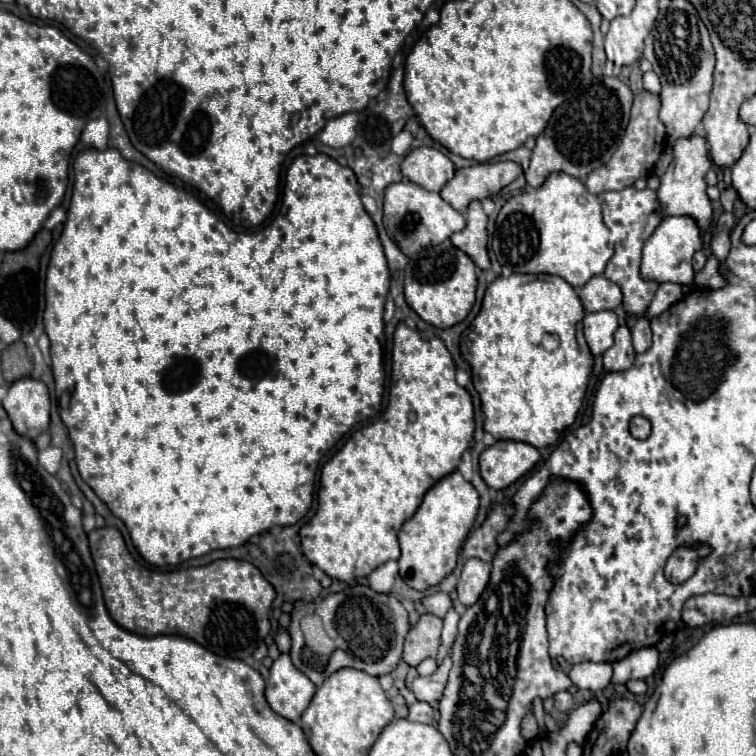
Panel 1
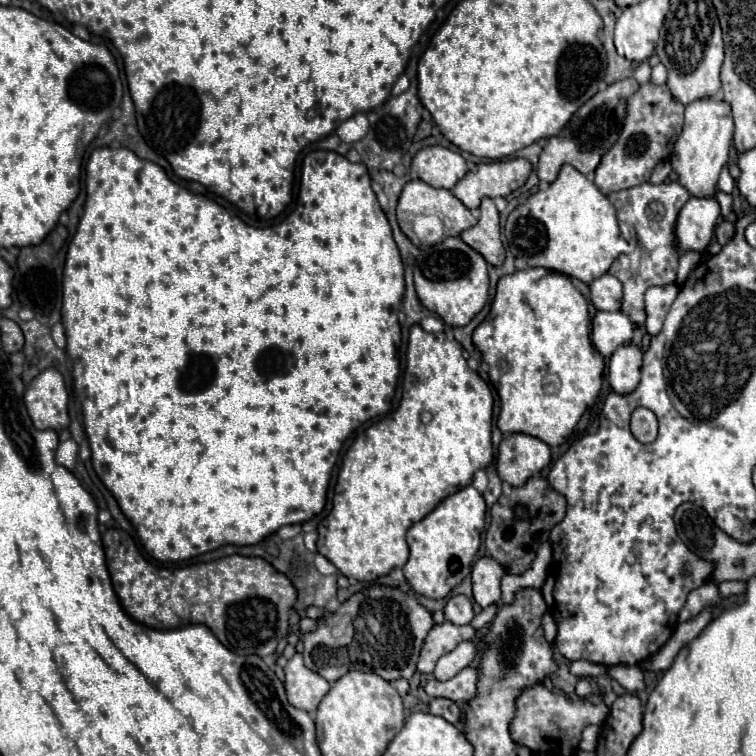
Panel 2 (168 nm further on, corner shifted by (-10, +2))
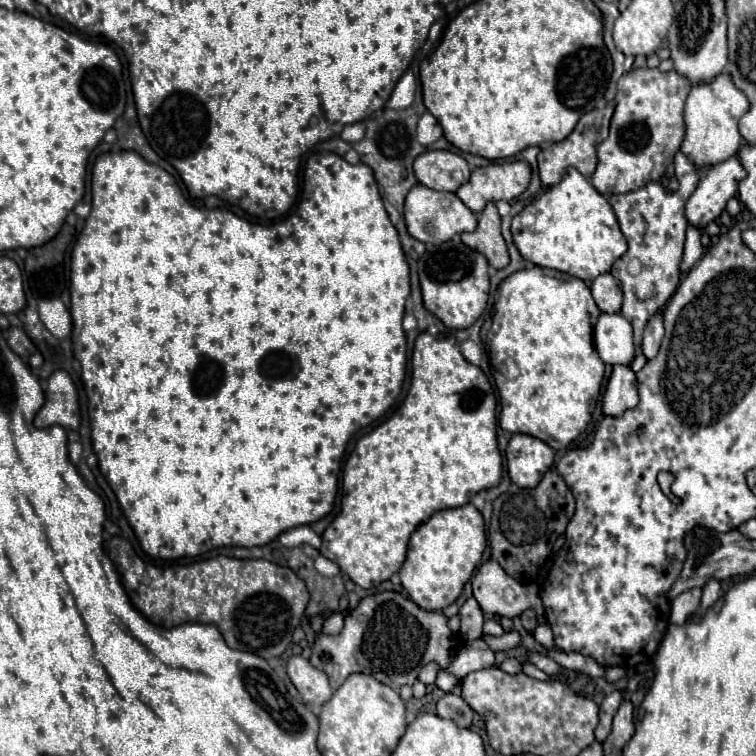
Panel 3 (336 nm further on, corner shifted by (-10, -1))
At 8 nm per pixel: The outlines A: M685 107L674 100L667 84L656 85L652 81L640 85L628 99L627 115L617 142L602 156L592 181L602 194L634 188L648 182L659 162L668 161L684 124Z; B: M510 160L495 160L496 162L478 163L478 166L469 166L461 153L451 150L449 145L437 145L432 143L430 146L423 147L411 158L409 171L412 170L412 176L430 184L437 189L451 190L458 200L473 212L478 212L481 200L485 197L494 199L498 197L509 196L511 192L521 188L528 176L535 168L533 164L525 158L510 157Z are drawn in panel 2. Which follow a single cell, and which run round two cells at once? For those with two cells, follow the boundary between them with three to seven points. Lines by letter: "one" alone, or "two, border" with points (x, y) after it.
A: one
B: two, border (470, 167), (451, 188), (451, 191)

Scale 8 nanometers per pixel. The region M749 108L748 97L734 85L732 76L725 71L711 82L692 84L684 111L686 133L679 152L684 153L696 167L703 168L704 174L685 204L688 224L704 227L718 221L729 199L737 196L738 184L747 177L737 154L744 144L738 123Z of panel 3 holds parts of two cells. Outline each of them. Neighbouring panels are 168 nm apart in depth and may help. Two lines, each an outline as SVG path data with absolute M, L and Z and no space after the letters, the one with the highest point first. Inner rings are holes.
M725 71L716 75L711 82L692 84L684 111L686 133L679 152L684 153L696 167L703 169L737 156L744 144L738 123L749 108L748 97L734 85L732 76Z
M738 156L707 166L685 204L688 224L704 227L710 222L718 221L729 199L737 196L738 184L746 177Z

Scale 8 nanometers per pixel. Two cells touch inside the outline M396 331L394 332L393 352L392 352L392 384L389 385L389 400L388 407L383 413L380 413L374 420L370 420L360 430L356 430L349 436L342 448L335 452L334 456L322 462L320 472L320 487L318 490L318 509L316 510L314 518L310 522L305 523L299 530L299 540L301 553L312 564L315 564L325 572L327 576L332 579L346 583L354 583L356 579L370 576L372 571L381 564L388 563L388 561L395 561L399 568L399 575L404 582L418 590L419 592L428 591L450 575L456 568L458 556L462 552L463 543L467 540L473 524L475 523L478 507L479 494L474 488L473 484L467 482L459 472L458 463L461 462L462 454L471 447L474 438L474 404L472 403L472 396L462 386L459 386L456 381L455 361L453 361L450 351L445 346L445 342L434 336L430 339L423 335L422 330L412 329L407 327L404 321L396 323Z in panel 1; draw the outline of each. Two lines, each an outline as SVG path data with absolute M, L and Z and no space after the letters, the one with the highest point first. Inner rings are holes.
M404 321L396 325L388 407L349 436L330 460L322 462L318 509L314 518L299 530L298 543L304 557L330 578L346 583L370 576L381 564L397 561L401 555L400 528L418 510L426 492L458 469L462 454L474 438L472 396L457 384L457 365L445 342L436 334L426 338L422 330L407 327Z
M457 469L426 492L420 507L404 522L398 534L401 555L396 563L399 575L410 588L419 592L428 591L441 584L456 568L463 543L475 523L478 507L479 494L476 488Z

